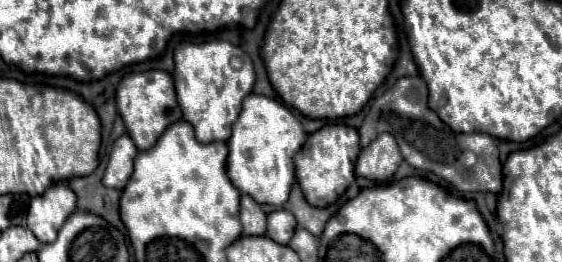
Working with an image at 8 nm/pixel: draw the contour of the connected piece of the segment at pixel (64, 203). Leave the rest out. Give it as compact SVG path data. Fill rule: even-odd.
M66 184L50 186L42 196L32 198L28 210L28 228L42 242L54 242L64 220L76 210L76 194Z

